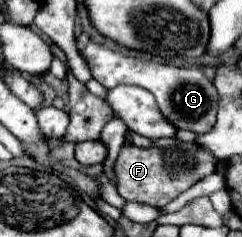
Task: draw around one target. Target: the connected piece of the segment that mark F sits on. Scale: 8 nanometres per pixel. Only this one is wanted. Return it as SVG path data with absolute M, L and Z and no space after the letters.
M159 138L153 148L123 146L113 170L117 176L117 190L127 202L165 206L181 192L191 188L197 180L215 172L215 158L195 142L185 144L177 142L177 138Z

